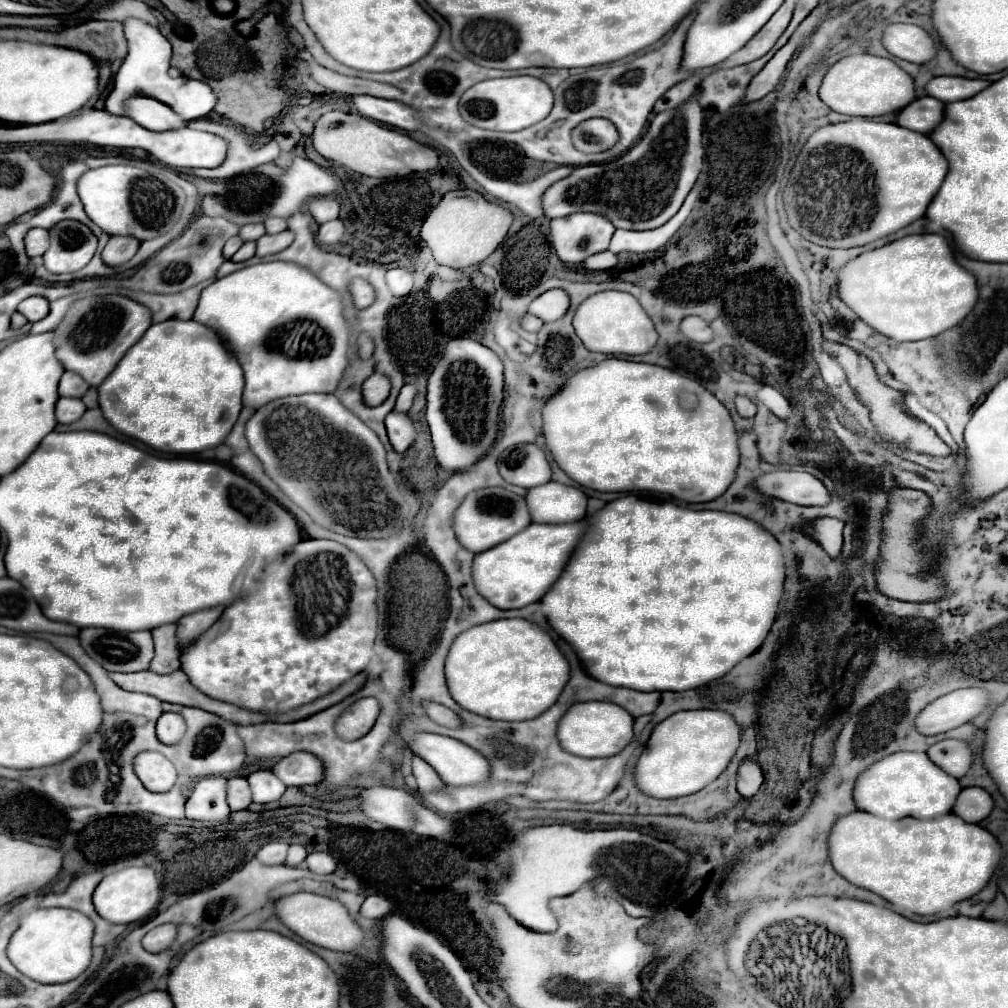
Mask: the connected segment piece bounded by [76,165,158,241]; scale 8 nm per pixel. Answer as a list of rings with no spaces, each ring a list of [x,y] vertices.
[[[106,165],[106,167],[98,167],[98,169],[88,169],[76,183],[80,201],[84,205],[86,215],[108,235],[130,235],[136,237],[138,241],[146,241],[158,235],[156,229],[148,229],[144,227],[134,211],[132,211],[132,203],[130,203],[130,193],[132,193],[132,183],[136,179],[146,179],[148,173],[138,169],[138,167],[130,167],[130,165]]]

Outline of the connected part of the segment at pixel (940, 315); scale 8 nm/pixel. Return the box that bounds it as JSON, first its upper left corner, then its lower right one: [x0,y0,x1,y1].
[838,235,978,341]

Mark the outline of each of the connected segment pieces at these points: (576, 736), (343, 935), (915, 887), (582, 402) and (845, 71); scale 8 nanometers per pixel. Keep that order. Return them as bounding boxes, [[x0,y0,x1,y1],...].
[[558,701,634,757],[274,893,364,951],[826,811,1000,915],[542,359,738,503],[818,55,914,117]]

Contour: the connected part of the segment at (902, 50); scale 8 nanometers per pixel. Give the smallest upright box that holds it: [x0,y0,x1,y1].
[882,23,936,63]

